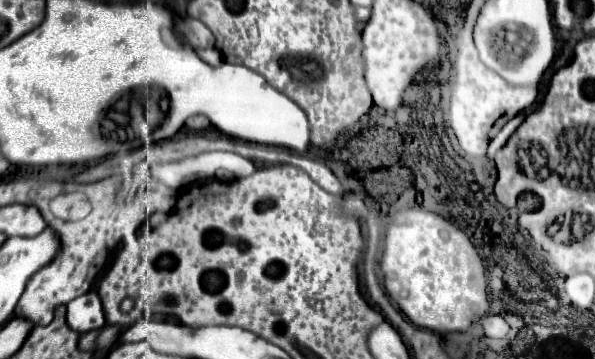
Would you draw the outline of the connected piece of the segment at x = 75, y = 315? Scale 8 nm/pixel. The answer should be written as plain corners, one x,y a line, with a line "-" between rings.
90,291
70,301
68,311
66,311
66,323
78,333
102,329
106,325
106,319
104,319
104,311
102,311
98,293

